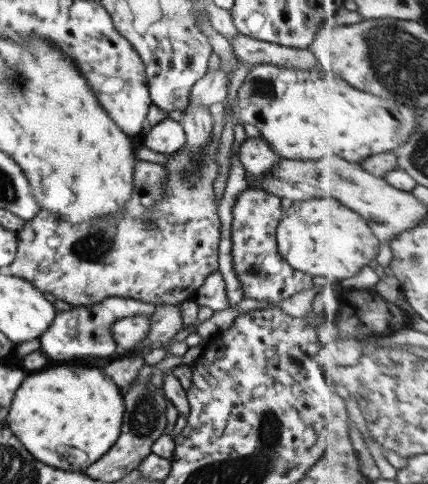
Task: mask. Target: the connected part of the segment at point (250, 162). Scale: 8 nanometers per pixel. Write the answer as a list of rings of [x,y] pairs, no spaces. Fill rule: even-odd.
[[[246,137],[237,144],[235,154],[245,170],[248,189],[260,189],[255,186],[255,180],[265,172],[271,171],[271,168],[280,160],[262,137]]]

